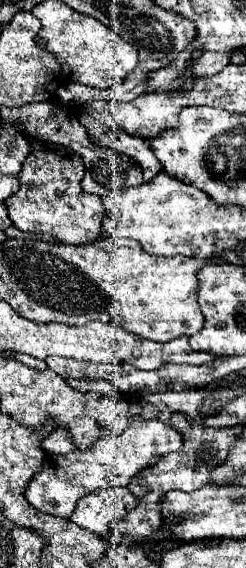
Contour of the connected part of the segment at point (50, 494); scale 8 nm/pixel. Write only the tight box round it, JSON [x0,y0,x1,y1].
[24,419,182,519]

